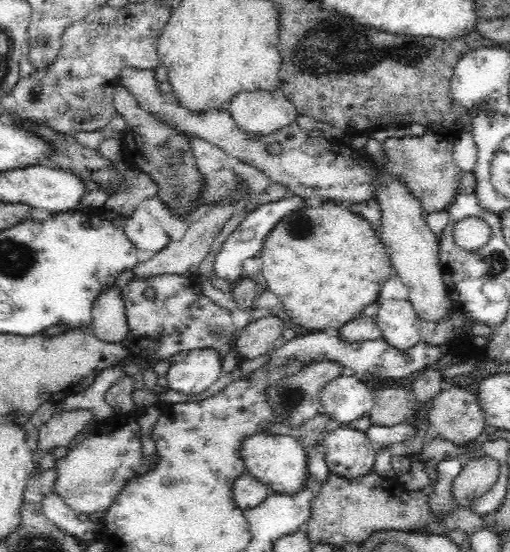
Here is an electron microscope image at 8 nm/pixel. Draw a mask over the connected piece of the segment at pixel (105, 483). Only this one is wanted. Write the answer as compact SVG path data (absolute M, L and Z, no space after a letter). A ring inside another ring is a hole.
M132 415L126 417L124 423L116 421L114 417L114 421L106 423L106 427L100 427L98 433L91 433L55 465L53 491L77 514L84 513L88 516L96 511L107 510L129 479L140 474L142 468L148 471L157 461L155 455L148 459L143 457L140 448L141 428ZM106 427L114 427L114 431L106 431ZM94 465L98 469L88 469Z

